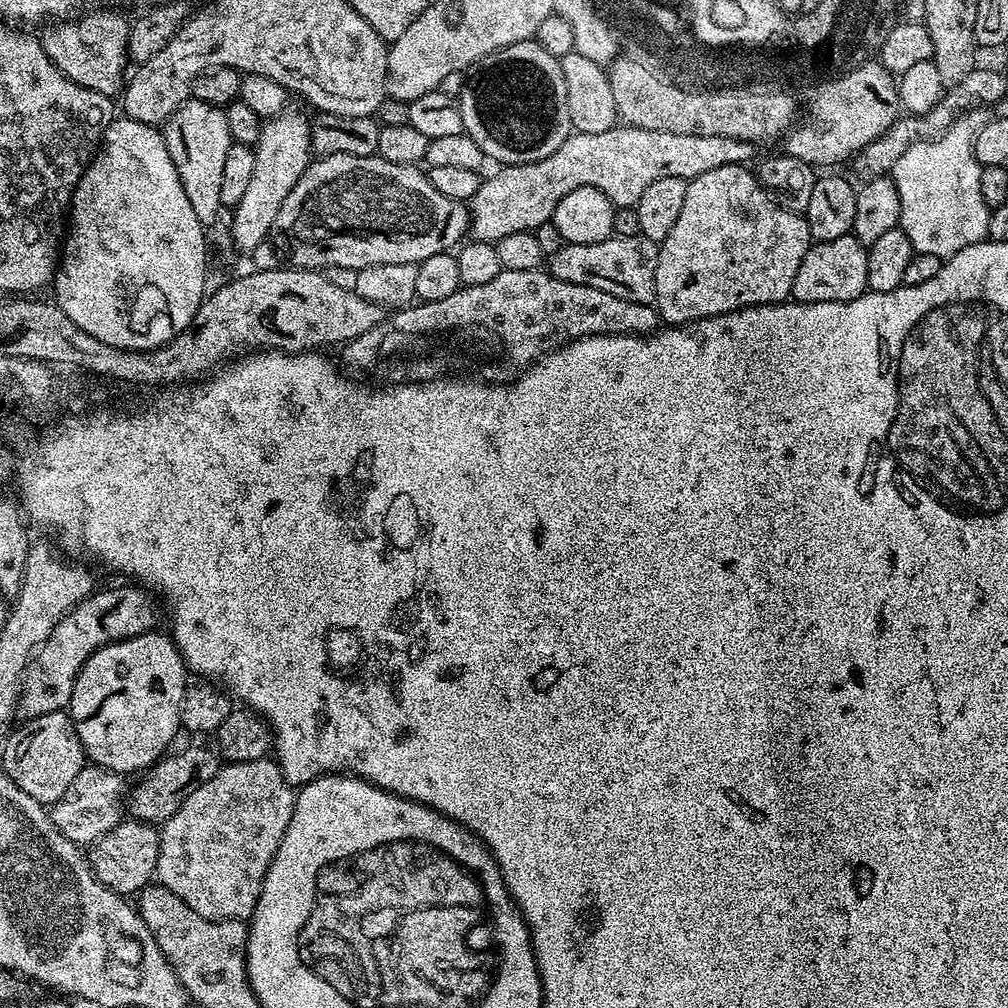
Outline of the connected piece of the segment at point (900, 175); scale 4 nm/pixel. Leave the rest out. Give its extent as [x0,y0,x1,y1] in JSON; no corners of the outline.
[890,111,990,258]

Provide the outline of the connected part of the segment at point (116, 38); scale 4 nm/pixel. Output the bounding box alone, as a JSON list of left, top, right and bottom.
[43,12,130,97]

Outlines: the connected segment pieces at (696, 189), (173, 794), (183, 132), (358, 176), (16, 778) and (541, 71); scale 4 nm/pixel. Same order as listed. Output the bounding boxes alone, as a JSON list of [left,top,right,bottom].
[[655,164,813,326],[126,747,222,826],[163,98,234,226],[270,154,470,270],[2,711,86,806],[458,39,574,165]]

